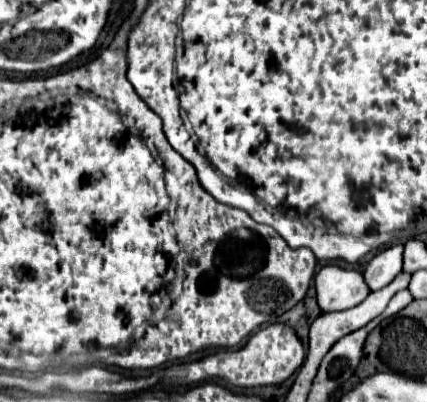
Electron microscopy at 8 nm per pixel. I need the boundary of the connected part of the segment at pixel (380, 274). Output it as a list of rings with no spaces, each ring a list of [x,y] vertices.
[[[391,245],[371,259],[365,269],[365,281],[373,291],[389,285],[403,271],[403,249],[403,245]]]

